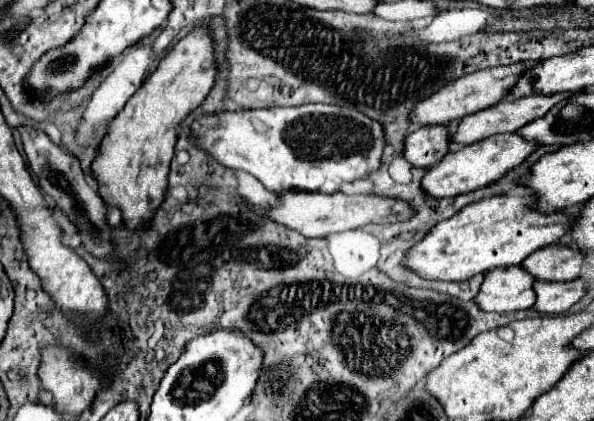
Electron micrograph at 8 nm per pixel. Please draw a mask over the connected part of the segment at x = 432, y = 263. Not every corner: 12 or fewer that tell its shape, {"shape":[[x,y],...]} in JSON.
{"shape":[[532,197],[470,203],[434,225],[402,265],[468,281],[520,265],[572,223]]}

